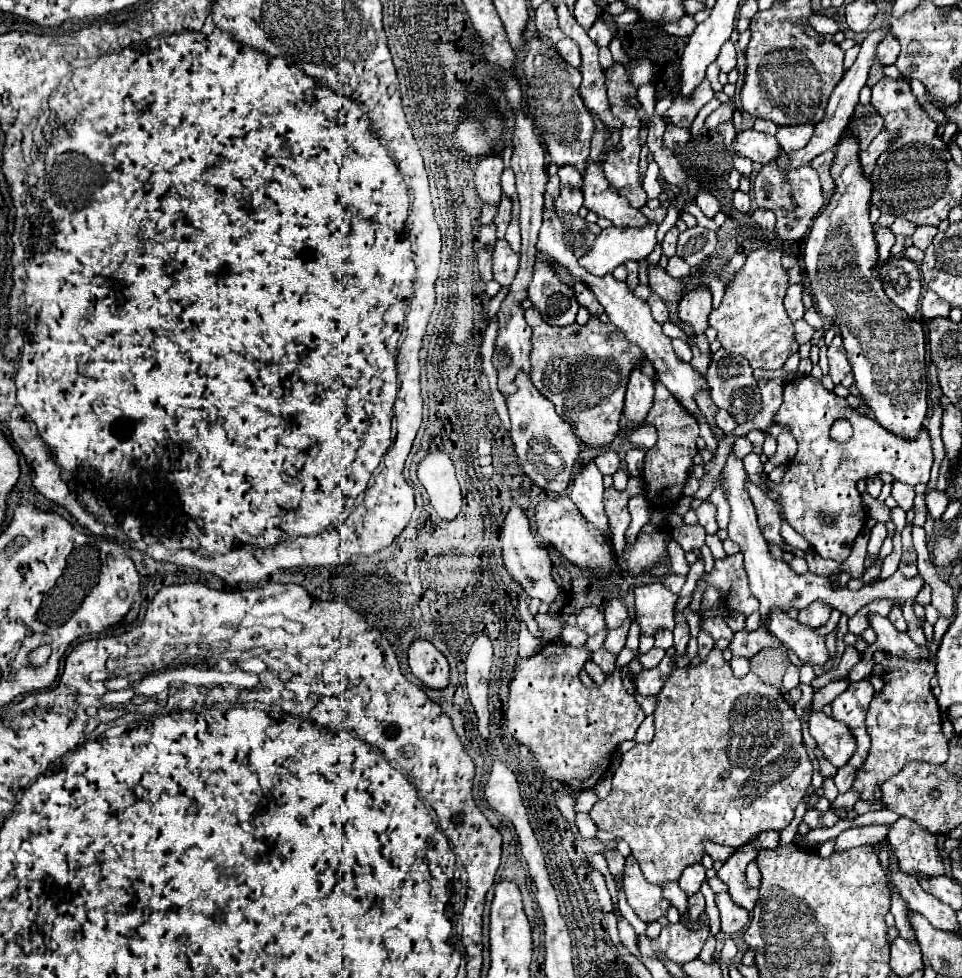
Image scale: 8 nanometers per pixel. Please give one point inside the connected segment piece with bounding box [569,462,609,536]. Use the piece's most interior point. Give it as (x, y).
(587, 489)

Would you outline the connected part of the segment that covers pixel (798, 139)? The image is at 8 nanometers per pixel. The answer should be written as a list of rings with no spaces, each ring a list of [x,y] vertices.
[[[801,124],[801,126],[779,126],[777,130],[777,142],[781,144],[783,152],[799,150],[803,148],[813,134],[811,124]]]

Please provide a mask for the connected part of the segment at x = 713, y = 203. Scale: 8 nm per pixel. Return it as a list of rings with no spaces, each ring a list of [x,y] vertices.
[[[707,190],[699,192],[699,194],[697,194],[697,198],[695,198],[695,202],[697,202],[697,206],[703,210],[703,214],[705,214],[705,216],[709,216],[709,218],[713,218],[713,216],[721,210],[719,200],[717,200],[711,192],[707,192]]]

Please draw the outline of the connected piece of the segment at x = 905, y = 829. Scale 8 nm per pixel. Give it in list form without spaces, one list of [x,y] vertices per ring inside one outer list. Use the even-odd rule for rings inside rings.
[[[901,816],[889,828],[891,828],[891,832],[887,834],[887,840],[893,846],[897,862],[899,862],[899,866],[901,866],[903,872],[907,872],[911,876],[917,876],[917,874],[921,874],[921,876],[943,874],[943,862],[941,862],[941,856],[939,856],[939,850],[937,850],[937,838],[935,838],[935,834],[927,832],[925,828],[921,828],[913,820],[907,820],[905,816]]]

